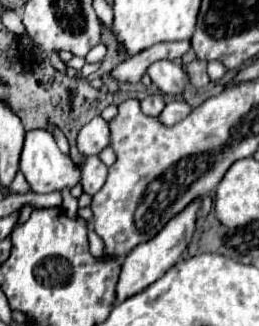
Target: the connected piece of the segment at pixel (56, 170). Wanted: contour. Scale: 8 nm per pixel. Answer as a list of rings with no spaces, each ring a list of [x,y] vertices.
[[[32,129],[26,133],[24,139],[24,149],[20,155],[20,171],[24,173],[30,189],[34,193],[52,193],[52,191],[62,191],[64,187],[74,187],[80,181],[80,169],[72,163],[68,155],[64,155],[52,133],[46,129]]]

